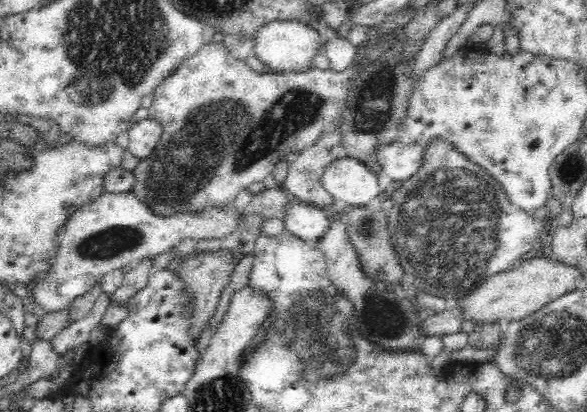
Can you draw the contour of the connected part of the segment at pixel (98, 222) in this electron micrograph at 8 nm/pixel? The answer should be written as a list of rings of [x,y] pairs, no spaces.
[[[131,192],[107,194],[97,196],[93,201],[77,207],[75,211],[69,213],[65,223],[57,227],[57,237],[55,237],[55,251],[49,255],[45,261],[45,273],[33,275],[29,283],[25,283],[29,296],[33,302],[47,313],[57,313],[65,311],[70,304],[83,297],[91,289],[100,285],[103,276],[113,269],[121,269],[125,265],[135,264],[139,260],[147,257],[155,257],[160,253],[165,253],[176,247],[182,239],[221,239],[227,237],[233,231],[242,228],[239,225],[241,214],[235,212],[232,206],[213,206],[205,210],[202,214],[173,214],[169,217],[155,216],[149,207],[139,202]]]

